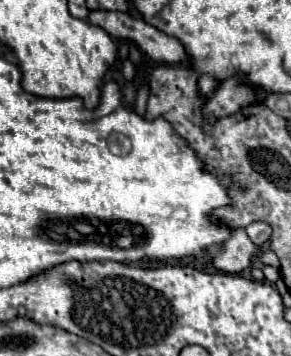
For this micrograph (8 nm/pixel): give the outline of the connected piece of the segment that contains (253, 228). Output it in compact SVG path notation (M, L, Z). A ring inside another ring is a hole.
M252 222L250 226L246 226L246 234L250 236L250 240L252 240L256 246L264 246L264 244L270 240L272 226L266 224L266 222Z

